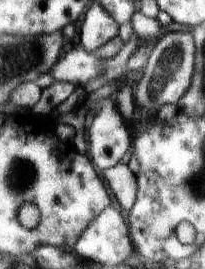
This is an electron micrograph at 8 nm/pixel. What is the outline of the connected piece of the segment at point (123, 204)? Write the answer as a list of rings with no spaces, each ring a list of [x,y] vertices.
[[[118,163],[118,165],[102,171],[102,175],[104,175],[104,181],[108,183],[108,187],[112,189],[112,195],[116,197],[116,207],[120,207],[122,211],[128,213],[138,195],[136,175],[132,175],[128,165],[124,165],[124,163]]]

